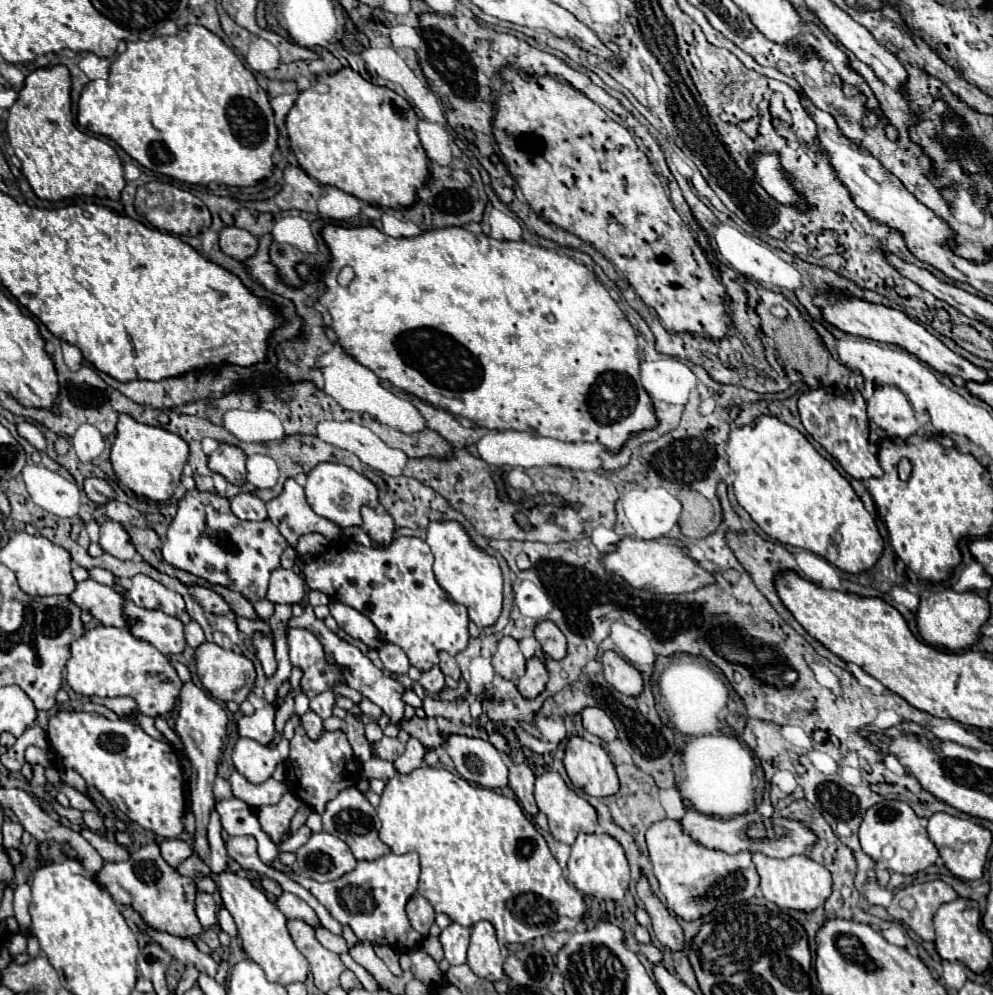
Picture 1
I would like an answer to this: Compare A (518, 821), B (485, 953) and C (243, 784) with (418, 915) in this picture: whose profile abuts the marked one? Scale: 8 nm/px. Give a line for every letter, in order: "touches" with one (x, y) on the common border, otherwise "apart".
A: touches (427, 900)
B: apart
C: apart

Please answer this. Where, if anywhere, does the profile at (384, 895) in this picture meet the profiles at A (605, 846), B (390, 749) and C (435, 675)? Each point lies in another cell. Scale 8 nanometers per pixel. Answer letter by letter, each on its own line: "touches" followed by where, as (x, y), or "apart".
A: apart
B: apart
C: apart

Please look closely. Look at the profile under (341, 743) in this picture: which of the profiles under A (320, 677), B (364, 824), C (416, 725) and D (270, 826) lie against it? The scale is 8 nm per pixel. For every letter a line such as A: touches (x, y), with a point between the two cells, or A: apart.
A: apart
B: touches (335, 795)
C: apart
D: touches (295, 795)

